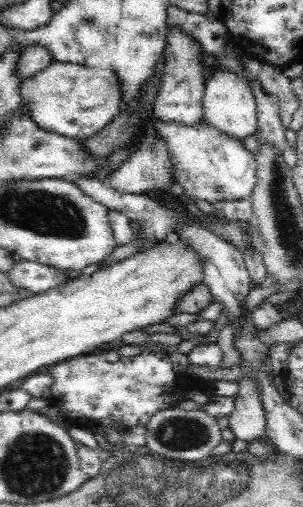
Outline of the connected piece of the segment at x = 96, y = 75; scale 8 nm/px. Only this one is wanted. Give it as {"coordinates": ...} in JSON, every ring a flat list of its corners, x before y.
{"coordinates":[[53,61,35,76,25,79,19,87,19,98,22,107,26,107,26,115,43,131,55,132,69,139,86,140,93,135,99,135,103,128,119,113,121,107,122,89,119,88,119,77,110,68,89,68,79,64]]}

